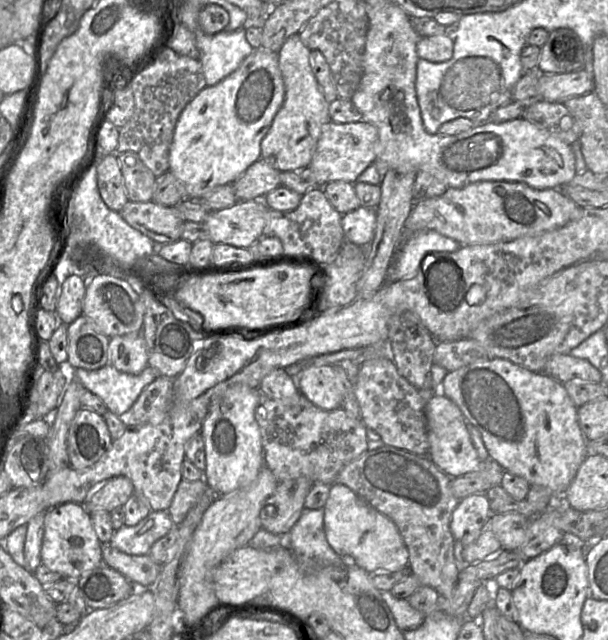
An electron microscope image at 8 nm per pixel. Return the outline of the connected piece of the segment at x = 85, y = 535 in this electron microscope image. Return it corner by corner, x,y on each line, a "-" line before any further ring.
65,502
45,512
41,562
50,570
62,574
64,579
71,580
78,579
83,573
103,563
102,543
94,530
90,513
82,503

